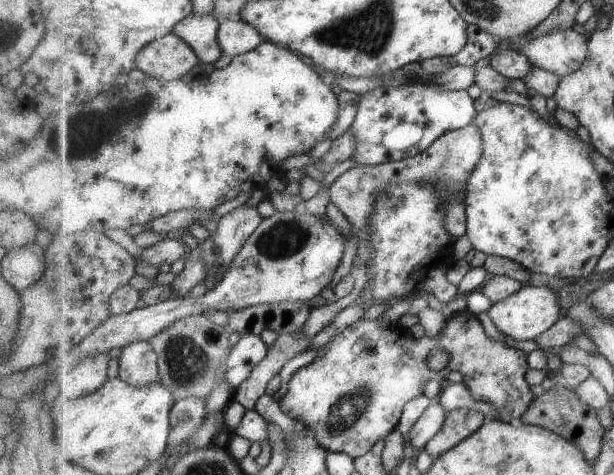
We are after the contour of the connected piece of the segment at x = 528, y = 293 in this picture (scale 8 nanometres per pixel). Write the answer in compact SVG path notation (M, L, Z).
M545 285L542 287L523 286L518 292L514 292L512 296L494 303L488 309L489 318L498 330L506 336L514 338L514 340L534 340L562 318L560 300L558 300L558 294L554 292L554 289Z

